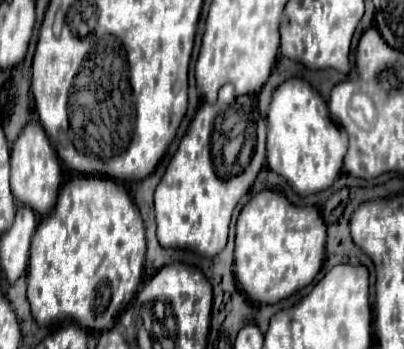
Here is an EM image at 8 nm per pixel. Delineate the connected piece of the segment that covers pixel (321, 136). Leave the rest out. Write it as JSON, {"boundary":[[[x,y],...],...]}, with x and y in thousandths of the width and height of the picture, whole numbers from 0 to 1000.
{"boundary":[[[720,218],[681,252],[661,350],[661,470],[676,493],[700,504],[730,550],[760,562],[804,544],[829,521],[859,436],[859,390],[849,390],[844,367],[819,344],[809,292],[760,229]]]}

